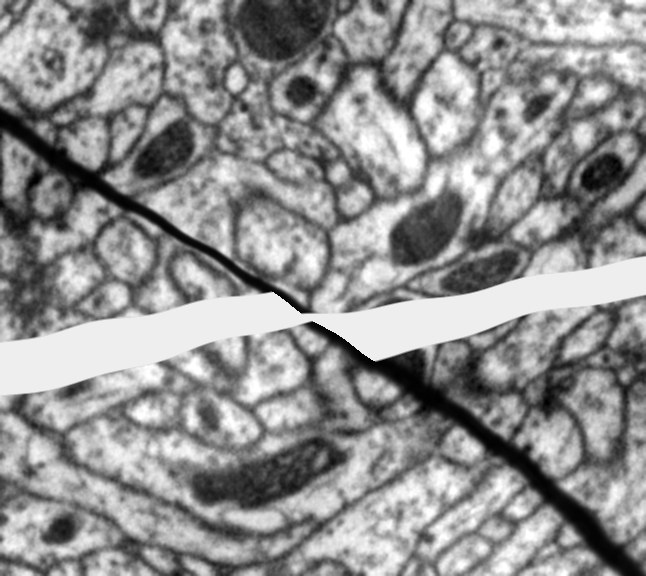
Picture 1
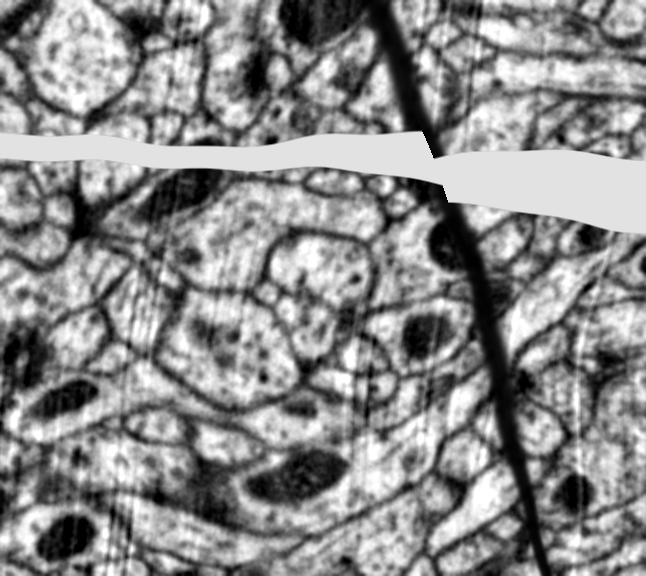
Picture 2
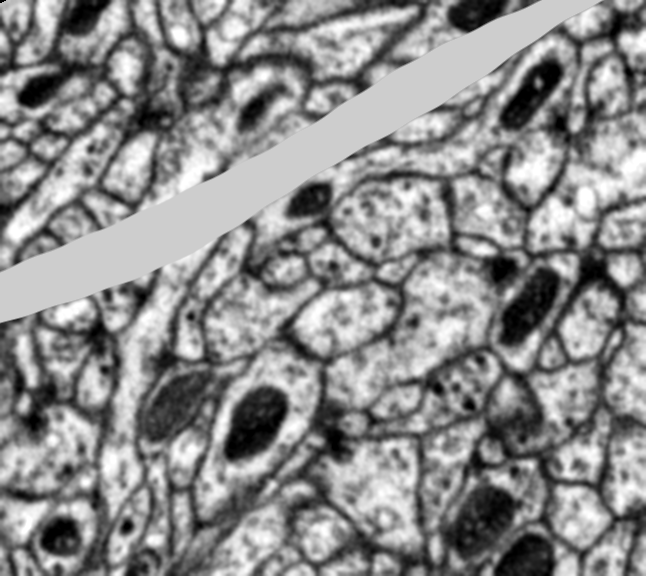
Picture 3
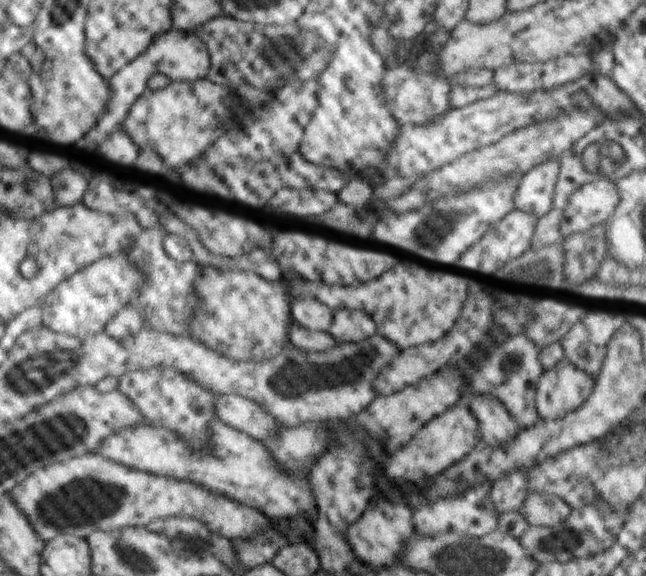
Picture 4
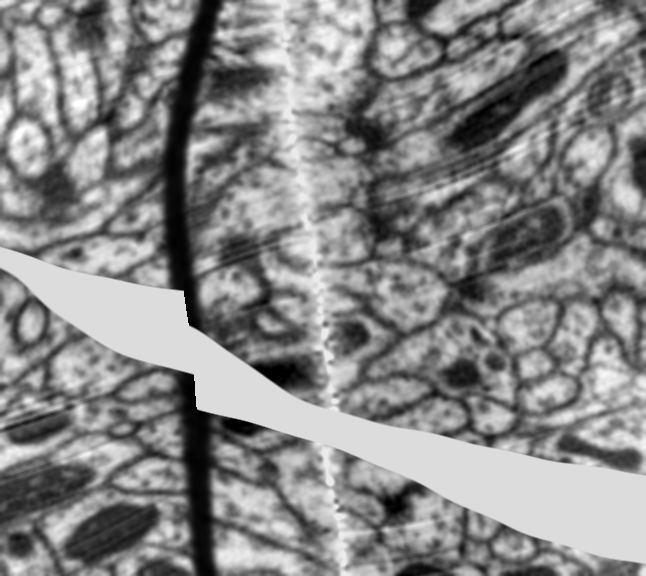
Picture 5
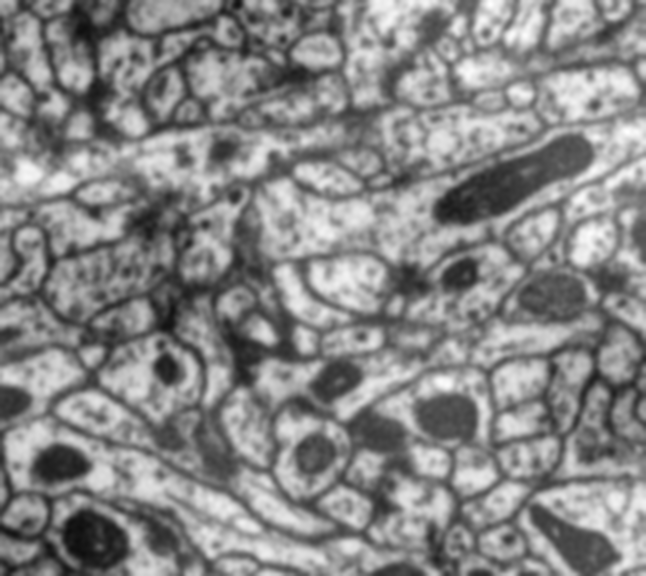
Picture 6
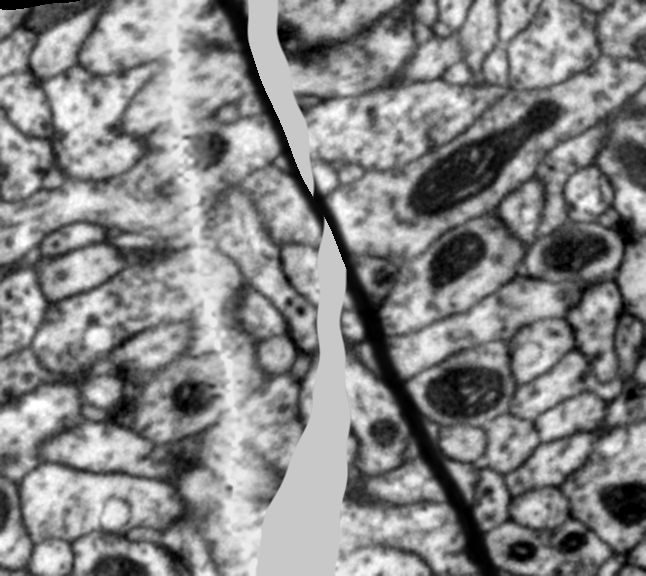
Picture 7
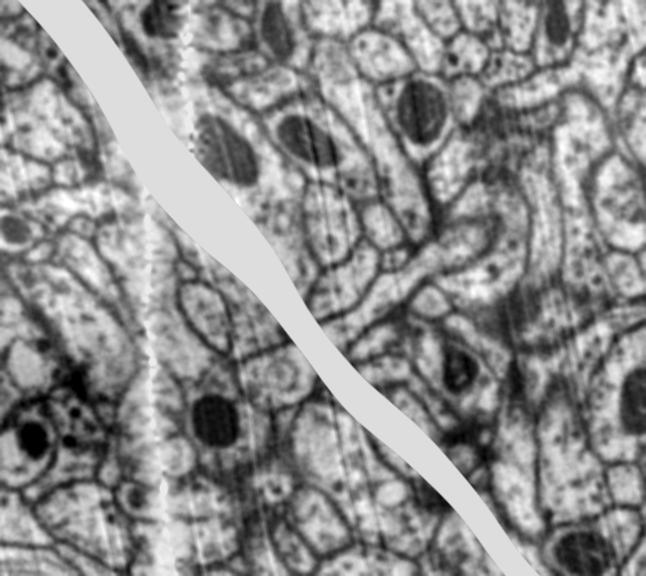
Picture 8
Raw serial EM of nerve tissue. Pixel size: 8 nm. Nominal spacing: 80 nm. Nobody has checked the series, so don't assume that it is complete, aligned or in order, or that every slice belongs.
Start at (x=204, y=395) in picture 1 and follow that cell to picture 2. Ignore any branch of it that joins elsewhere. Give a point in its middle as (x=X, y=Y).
(x=224, y=447)

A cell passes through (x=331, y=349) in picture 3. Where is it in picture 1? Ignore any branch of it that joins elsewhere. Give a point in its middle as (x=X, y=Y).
(x=272, y=238)

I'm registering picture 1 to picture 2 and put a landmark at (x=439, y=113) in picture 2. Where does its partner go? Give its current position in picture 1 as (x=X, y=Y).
(x=457, y=117)

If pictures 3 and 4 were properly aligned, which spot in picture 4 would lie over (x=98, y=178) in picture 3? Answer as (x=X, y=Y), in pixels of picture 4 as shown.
(x=477, y=446)

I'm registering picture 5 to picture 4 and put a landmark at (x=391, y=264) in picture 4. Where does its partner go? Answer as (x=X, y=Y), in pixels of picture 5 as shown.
(x=371, y=249)

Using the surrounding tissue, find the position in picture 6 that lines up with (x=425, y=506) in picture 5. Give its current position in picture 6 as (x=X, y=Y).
(x=416, y=505)

